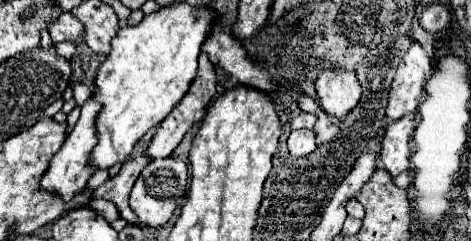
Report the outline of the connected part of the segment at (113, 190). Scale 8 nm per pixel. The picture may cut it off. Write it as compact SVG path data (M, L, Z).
M153 126L153 130L149 130L149 134L145 134L137 142L137 148L127 158L127 162L121 166L119 174L115 178L107 180L103 186L99 186L93 194L95 198L105 198L105 200L115 202L119 212L121 212L121 218L127 220L129 224L137 224L137 216L129 206L129 194L131 194L131 188L133 188L137 176L141 174L141 170L151 162L151 158L145 156L145 148L149 146L155 132L157 132L157 126Z

